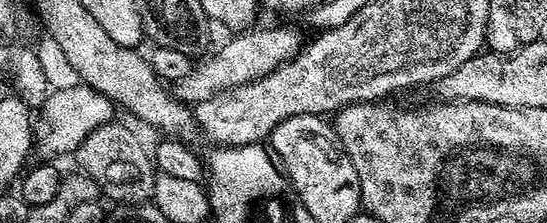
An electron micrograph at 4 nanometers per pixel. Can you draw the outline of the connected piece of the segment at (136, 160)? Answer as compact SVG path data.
M108 122L89 133L74 151L73 160L77 164L76 169L91 176L98 191L112 203L142 205L152 197L155 167L148 147L145 148L129 127L119 122Z

